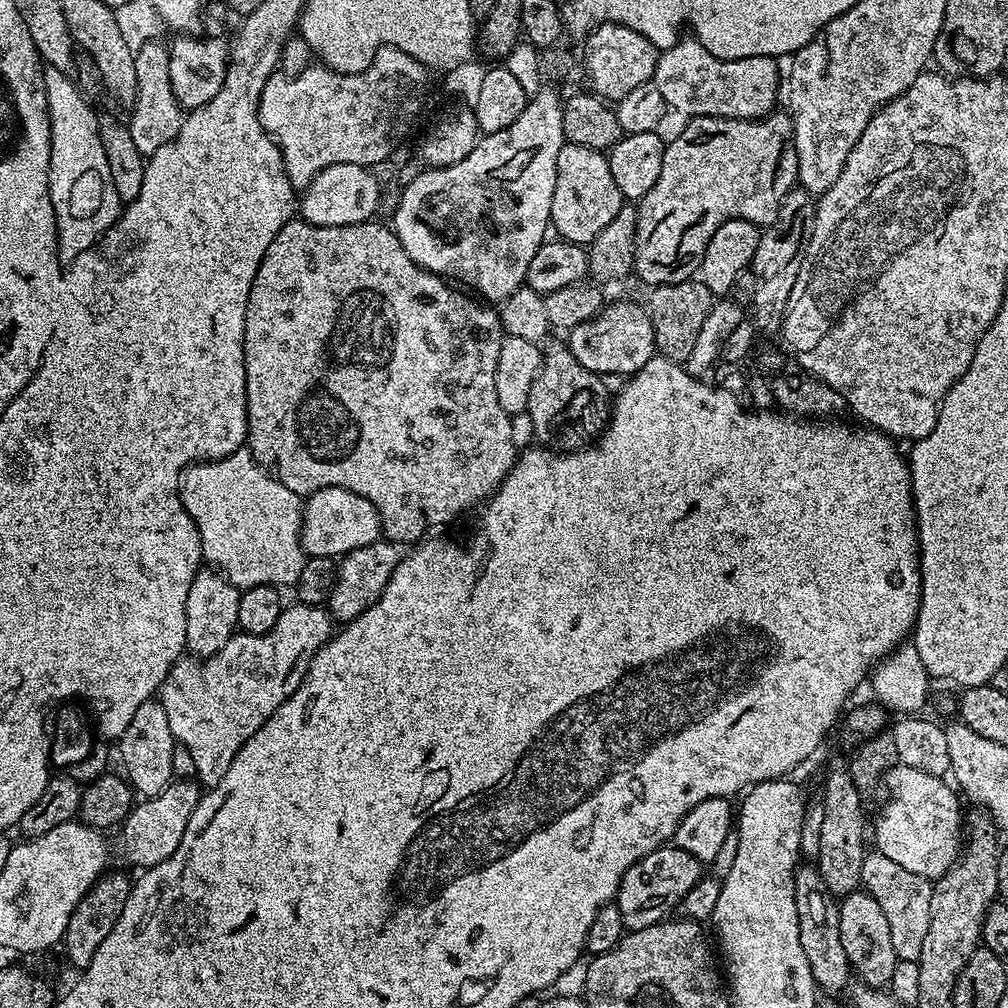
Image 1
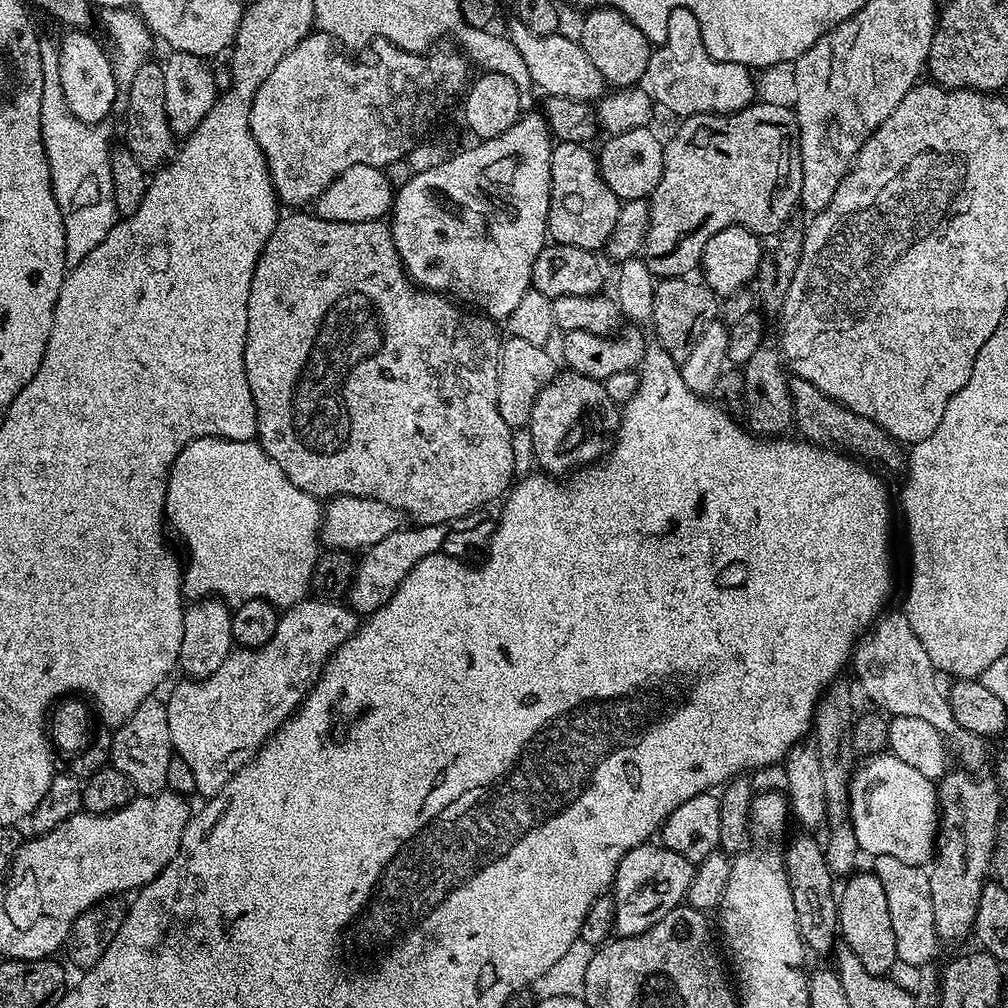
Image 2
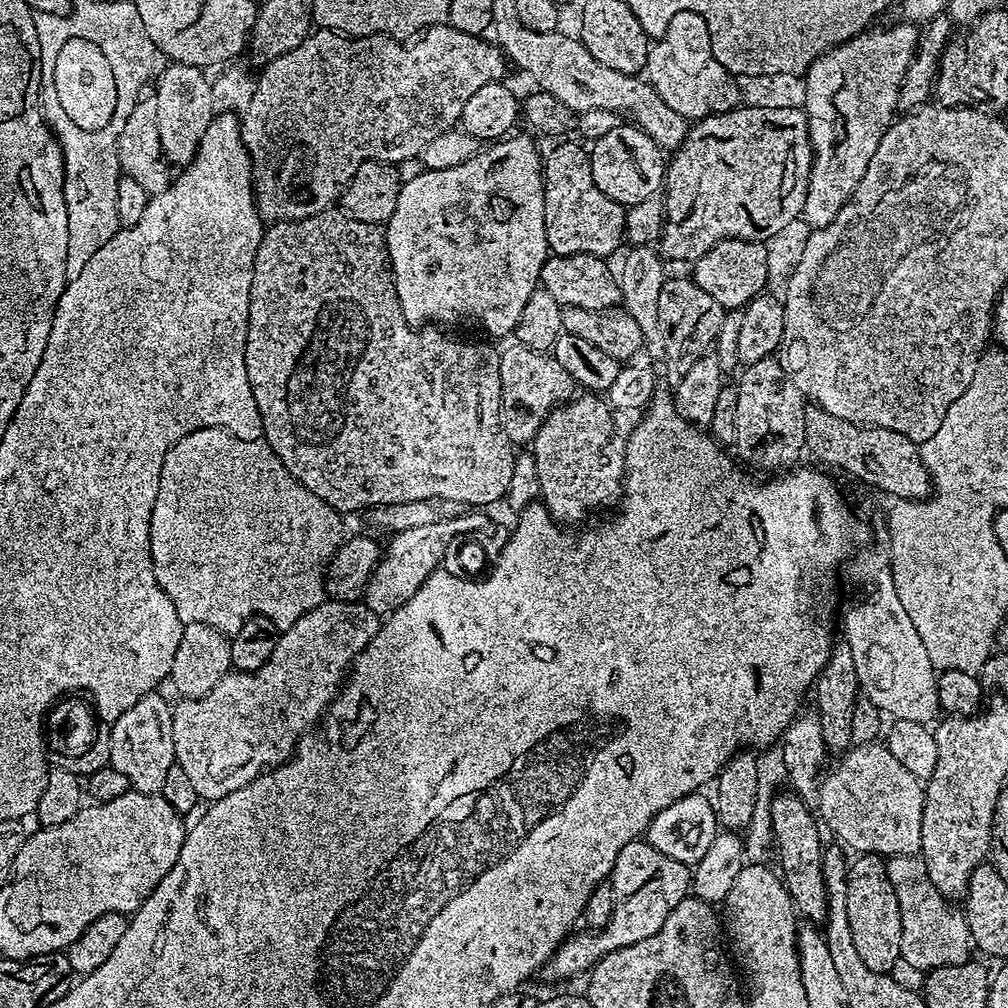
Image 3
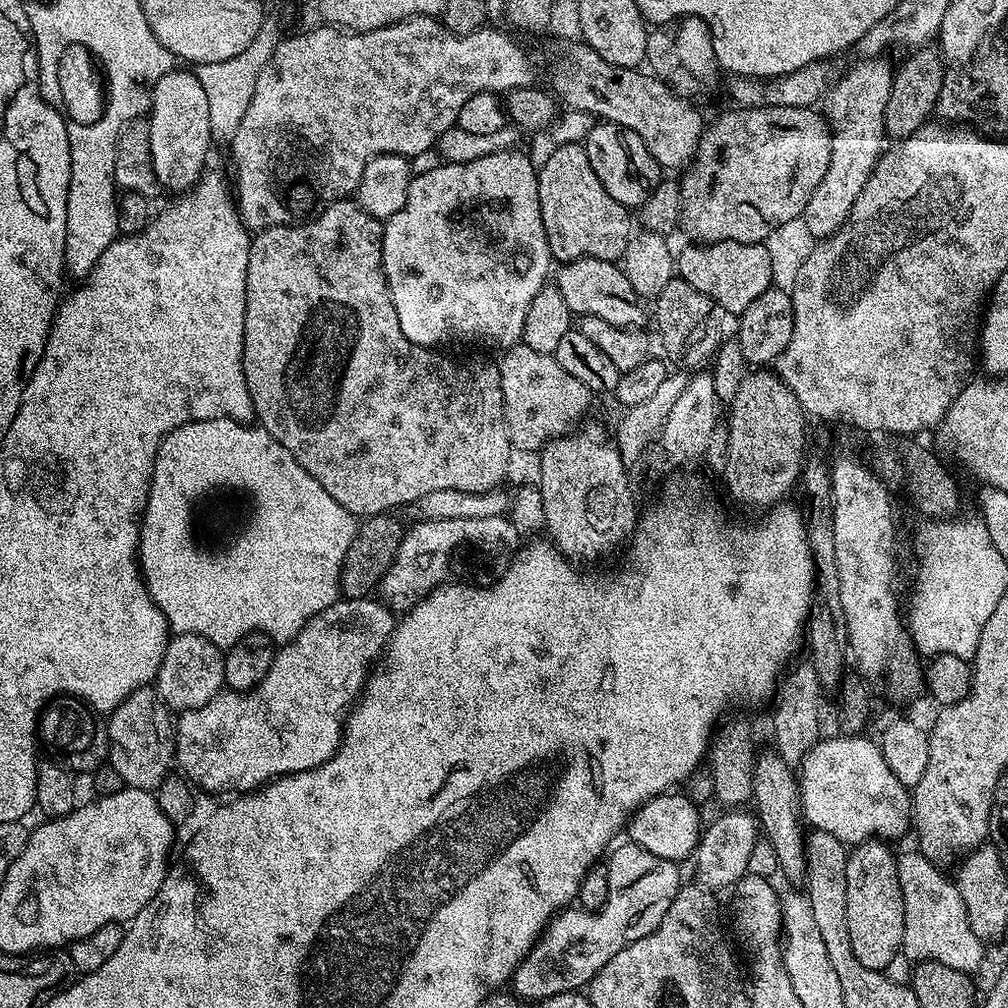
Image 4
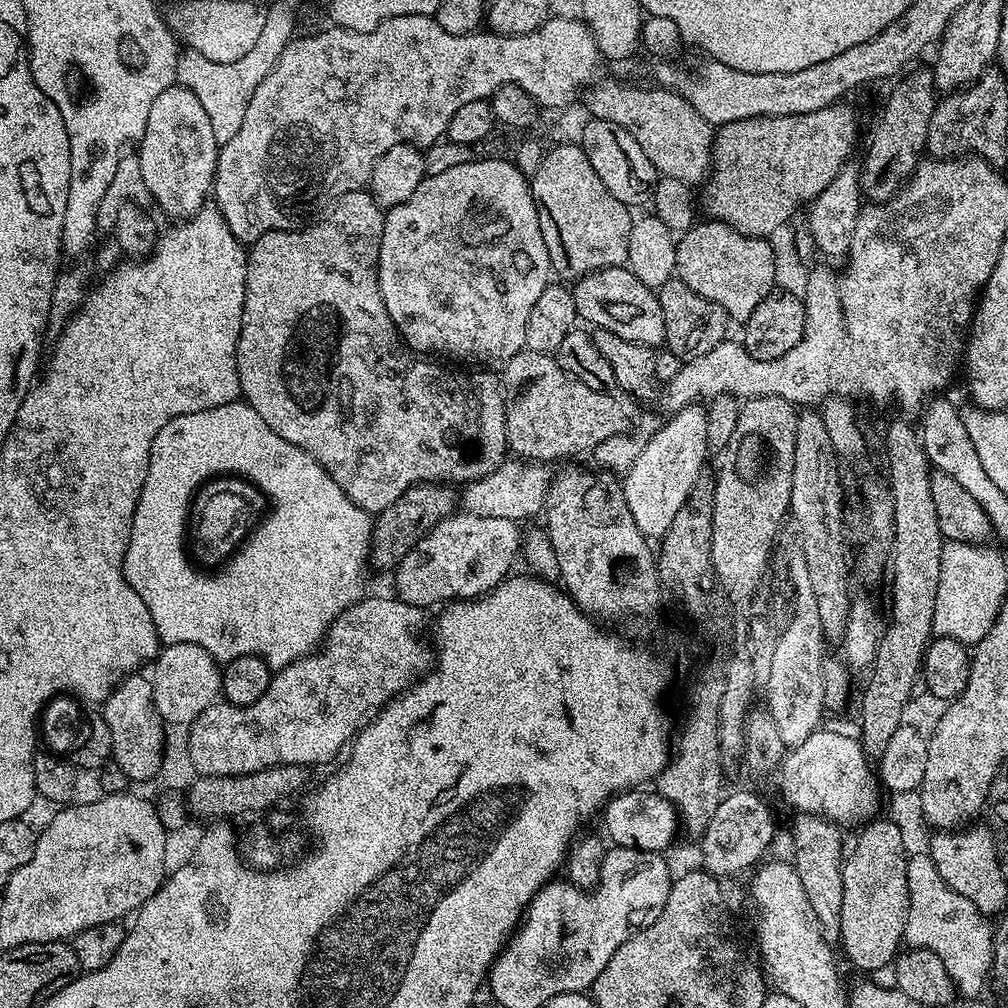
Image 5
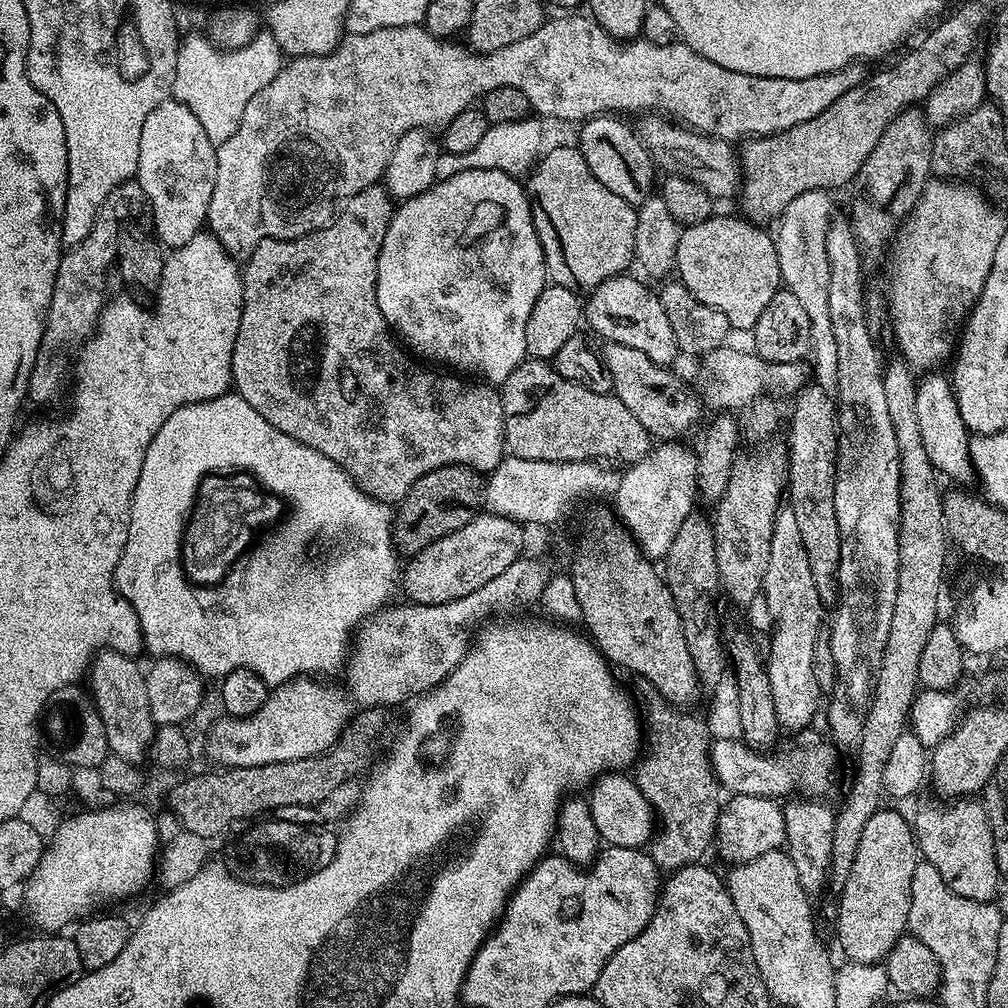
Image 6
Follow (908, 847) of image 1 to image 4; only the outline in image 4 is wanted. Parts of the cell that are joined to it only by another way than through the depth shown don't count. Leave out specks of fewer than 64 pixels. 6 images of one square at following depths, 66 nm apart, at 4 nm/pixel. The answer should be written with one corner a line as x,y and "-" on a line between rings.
839,734
840,736
832,736
821,739
814,747
808,751
802,763
798,768
798,783
800,785
800,809
804,812
805,821
817,832
829,832
834,834
834,838
841,840
846,846
855,846
863,844
866,840
875,840
877,838
885,842
893,842
904,831
909,831
910,821
913,819
912,814
912,798
909,789
902,783
898,782
898,778
894,778
894,770
890,770
890,766
886,764
886,758
882,754
879,743
875,739
867,740
864,734

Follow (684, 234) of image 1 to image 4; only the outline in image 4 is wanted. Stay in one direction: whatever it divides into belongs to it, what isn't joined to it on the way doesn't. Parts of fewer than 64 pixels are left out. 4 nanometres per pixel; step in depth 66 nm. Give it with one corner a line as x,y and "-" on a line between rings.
761,106
758,108
737,107
736,112
724,112
712,125
710,123
703,129
700,141
697,144
695,156
683,173
684,180
680,185
680,223
688,236
693,236
696,242
711,242
714,240
733,240
743,244
758,244
764,242
768,235
778,229
784,222
803,217
806,202
814,194
818,182
822,182
822,174
826,174
826,166
830,166
830,150
832,149
832,133
828,121
815,107
799,108
798,106

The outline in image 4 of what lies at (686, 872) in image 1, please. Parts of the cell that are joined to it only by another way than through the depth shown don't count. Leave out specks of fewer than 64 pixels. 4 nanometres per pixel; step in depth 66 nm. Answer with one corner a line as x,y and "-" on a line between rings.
624,842
621,848
613,847
606,860
610,894
599,912
585,912
579,906
569,906
556,913
548,922
541,937
516,967
510,981
515,995
525,1002
539,1002
563,992
580,992
587,989
593,978
630,942
646,938
666,918
670,902
680,892
681,865
674,860
658,858
642,846

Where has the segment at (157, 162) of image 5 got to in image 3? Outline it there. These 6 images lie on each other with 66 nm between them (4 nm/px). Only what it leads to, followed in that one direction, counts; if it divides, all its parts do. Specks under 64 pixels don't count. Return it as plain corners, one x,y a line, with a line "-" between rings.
169,63
156,77
154,87
158,102
158,138
162,138
162,154
172,166
191,164
206,126
210,126
214,109
212,107
212,80
205,69
189,64

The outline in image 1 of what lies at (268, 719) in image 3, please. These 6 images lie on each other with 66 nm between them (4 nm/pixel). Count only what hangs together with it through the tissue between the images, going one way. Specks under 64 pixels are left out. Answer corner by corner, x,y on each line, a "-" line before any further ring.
292,602
285,607
278,622
274,622
272,632
255,636
237,631
218,654
176,661
160,686
158,699
162,710
166,710
166,719
170,721
170,730
177,744
186,746
186,750
194,754
195,779
205,789
213,788
222,779
226,770
230,770
230,762
234,762
234,754
238,754
245,742
272,717
274,710
286,702
288,695
298,690
314,654
318,654
320,647
333,635
334,621
327,607

